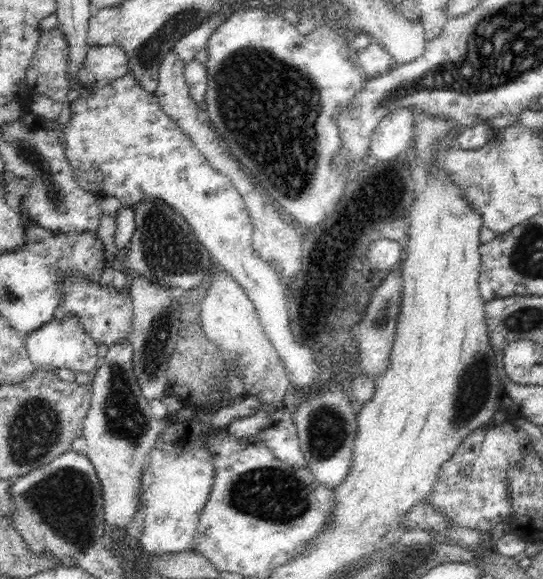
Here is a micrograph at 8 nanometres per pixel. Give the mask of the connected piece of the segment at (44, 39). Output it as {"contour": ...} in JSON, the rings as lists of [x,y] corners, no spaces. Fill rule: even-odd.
{"contour":[[[62,29],[43,31],[27,68],[27,85],[39,95],[64,103],[71,88],[67,81],[69,60],[68,40]]]}

